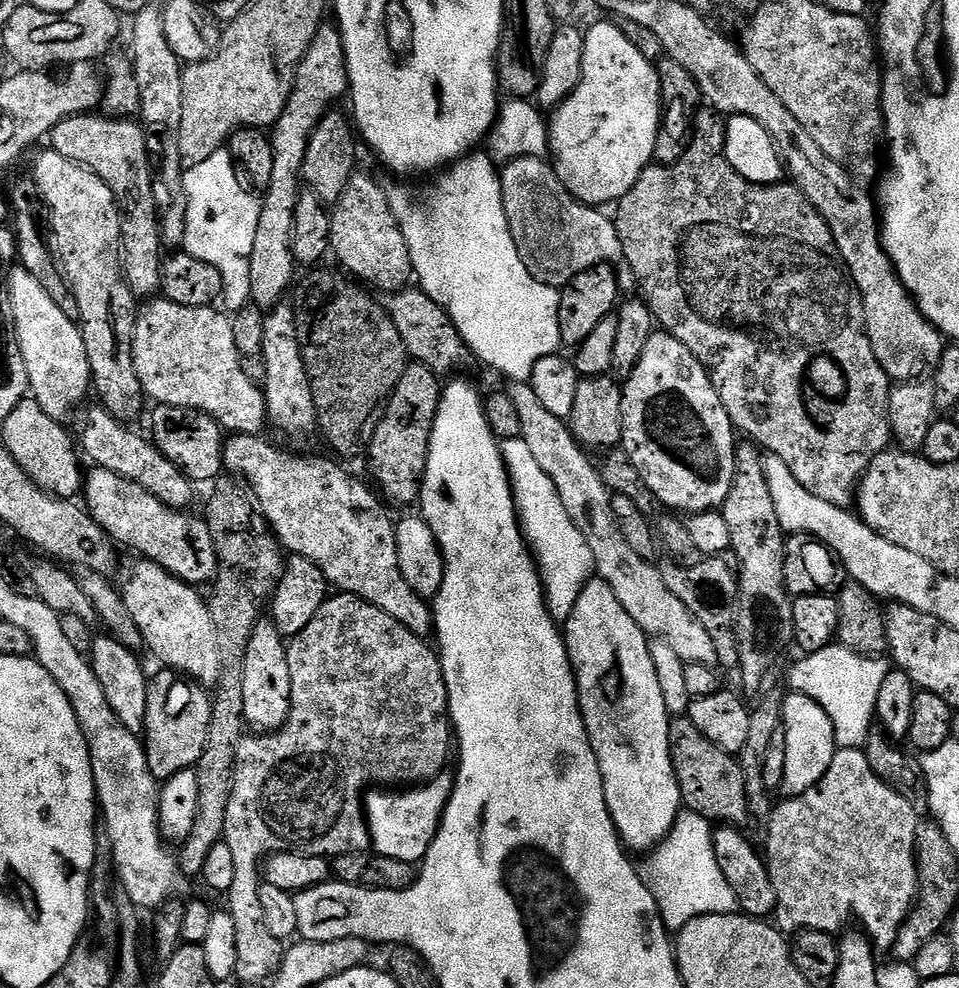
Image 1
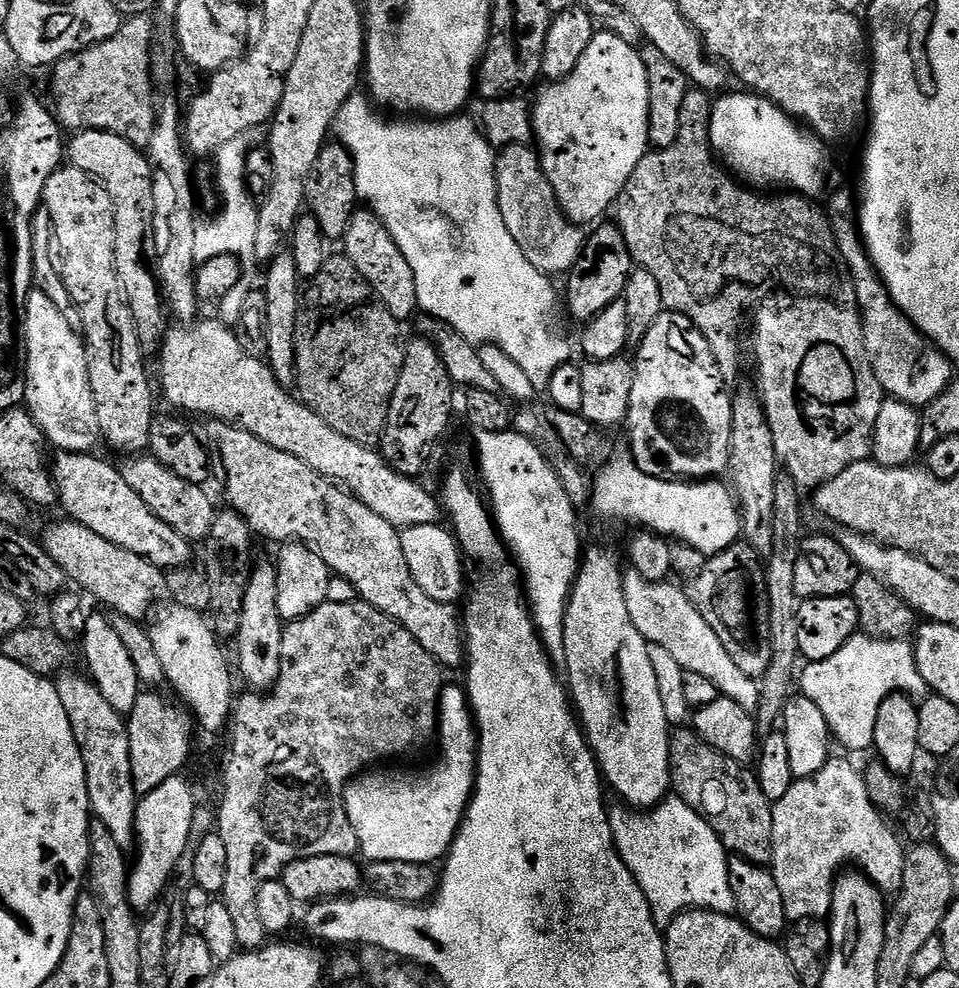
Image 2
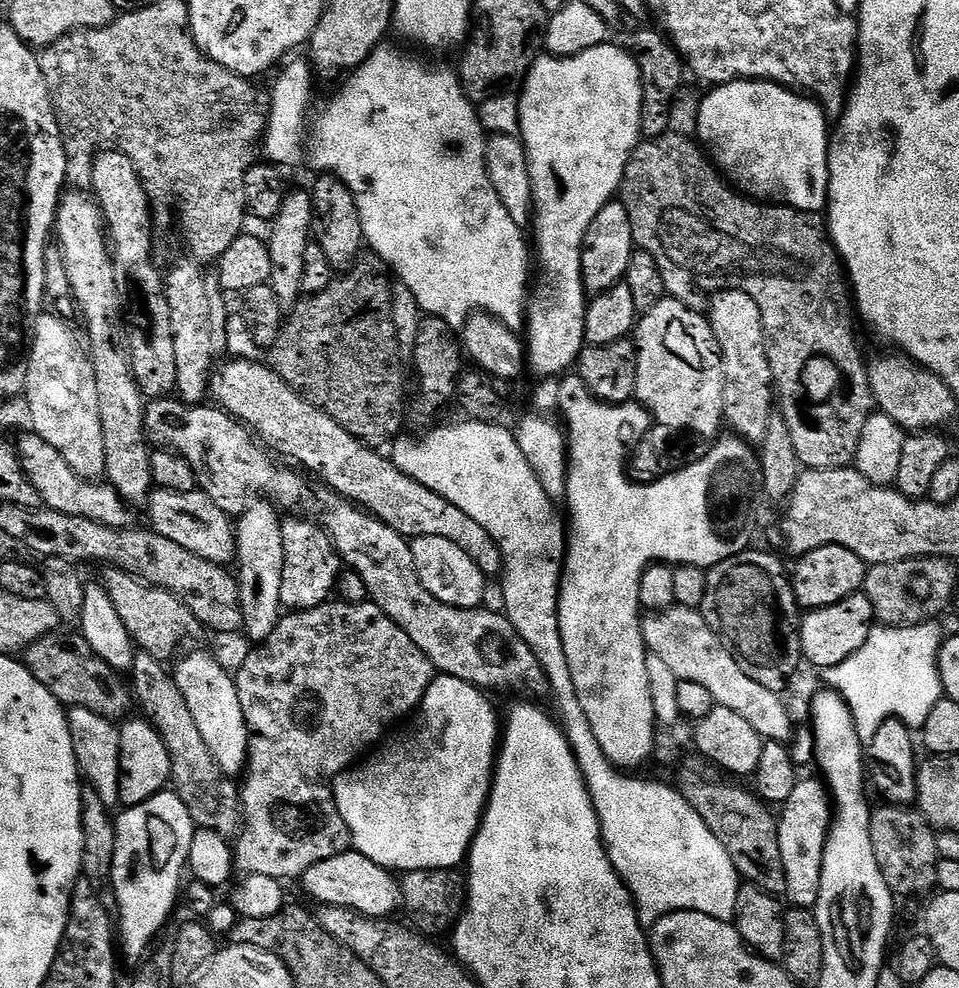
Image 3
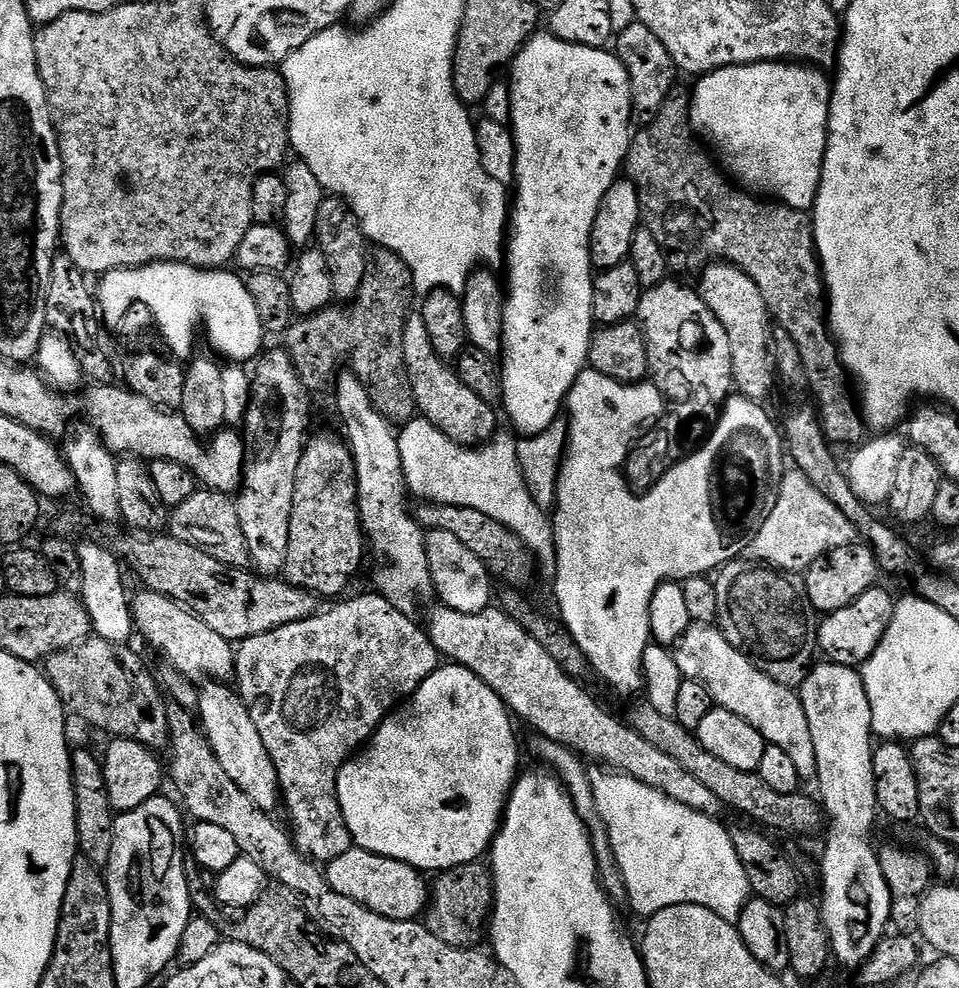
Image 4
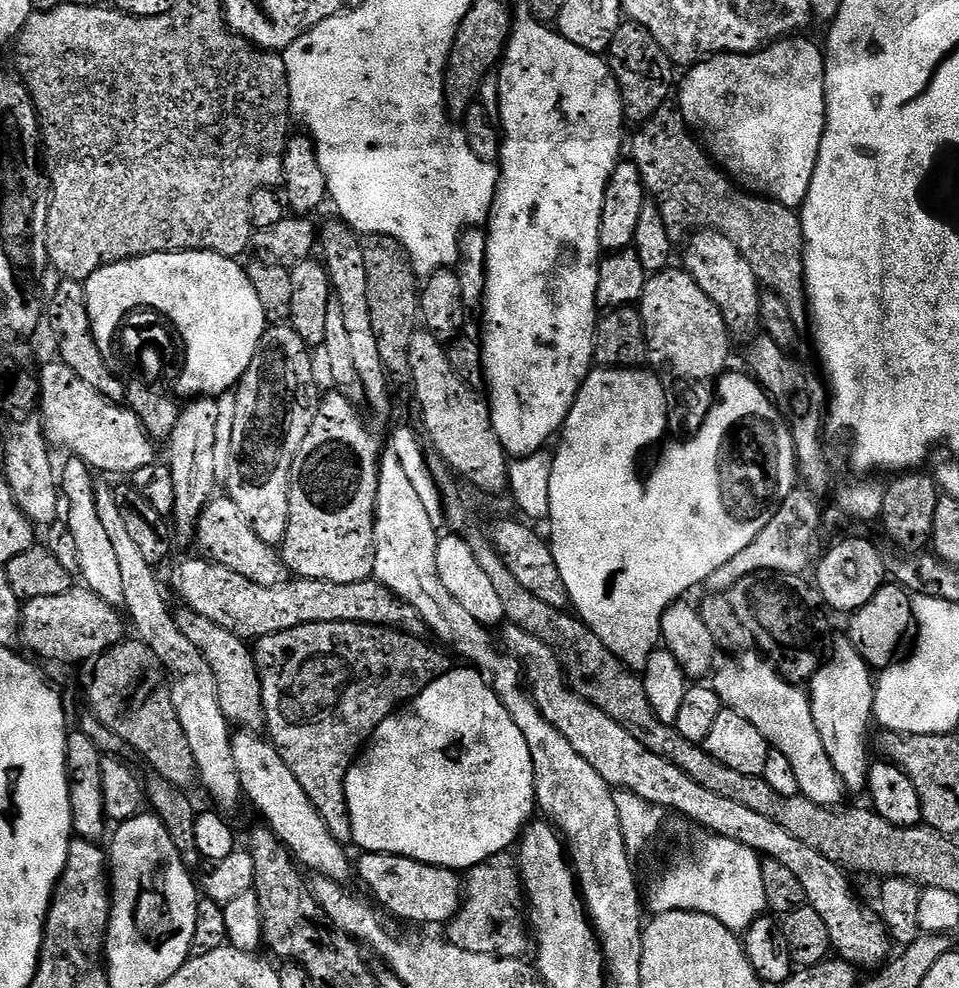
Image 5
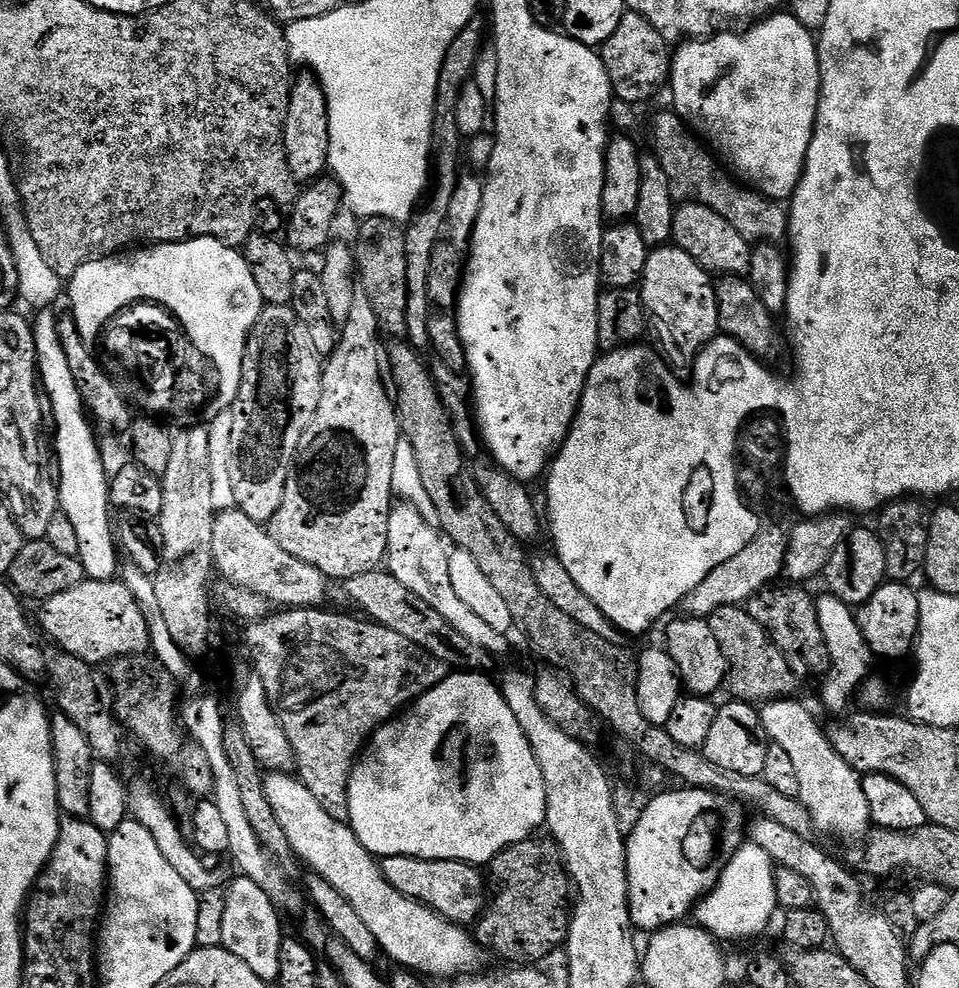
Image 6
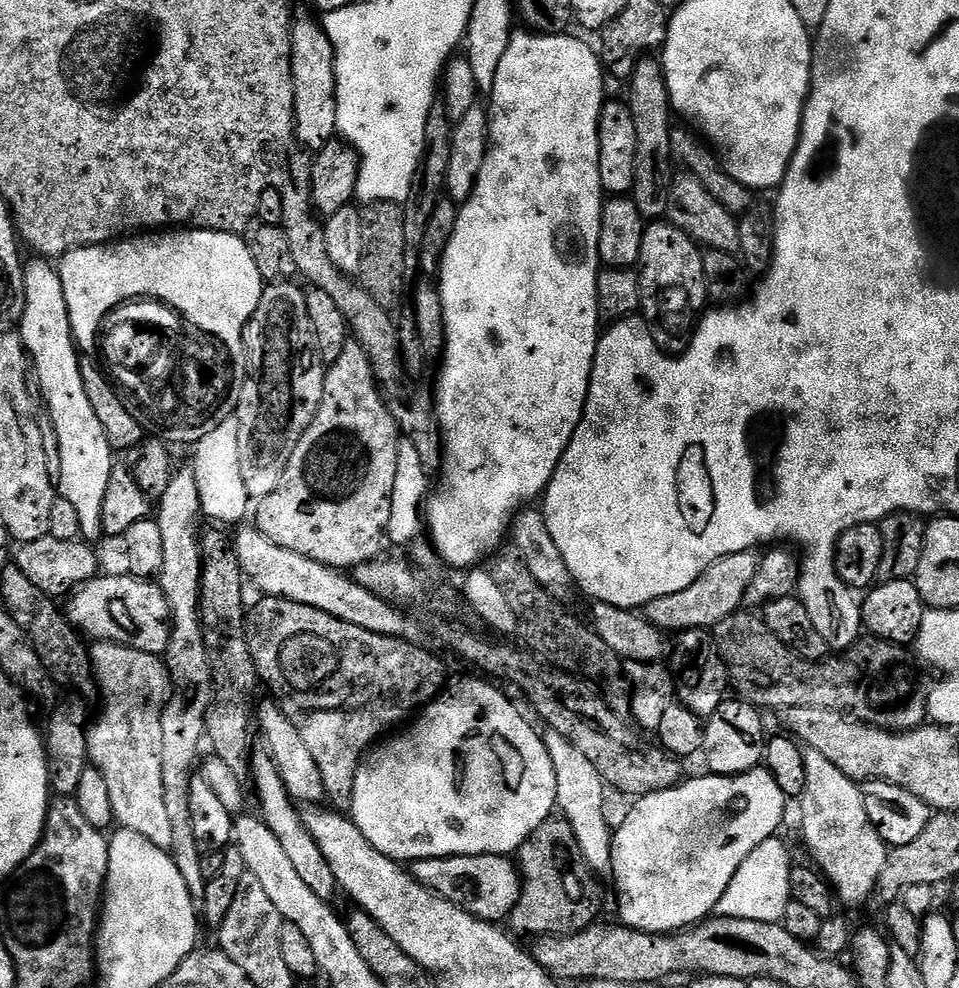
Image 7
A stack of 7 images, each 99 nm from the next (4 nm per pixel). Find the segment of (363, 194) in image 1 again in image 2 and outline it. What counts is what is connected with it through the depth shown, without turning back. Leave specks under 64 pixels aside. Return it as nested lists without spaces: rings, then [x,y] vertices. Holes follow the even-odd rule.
[[[357,211],[342,244],[343,255],[359,270],[360,276],[376,291],[377,298],[388,307],[396,320],[407,322],[412,315],[417,315],[420,303],[414,270],[410,270],[410,262],[406,262],[402,250],[398,250],[398,242],[394,242],[390,230],[386,230],[386,226],[372,211]]]

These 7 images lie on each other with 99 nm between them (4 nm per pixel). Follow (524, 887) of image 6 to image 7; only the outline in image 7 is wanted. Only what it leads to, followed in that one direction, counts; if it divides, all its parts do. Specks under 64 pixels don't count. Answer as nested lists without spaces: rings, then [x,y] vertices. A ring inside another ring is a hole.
[[[550,818],[542,822],[542,826],[522,842],[519,856],[520,897],[510,917],[511,931],[517,937],[572,936],[597,923],[596,915],[604,896],[596,881],[599,879],[580,857],[580,847],[567,820]]]

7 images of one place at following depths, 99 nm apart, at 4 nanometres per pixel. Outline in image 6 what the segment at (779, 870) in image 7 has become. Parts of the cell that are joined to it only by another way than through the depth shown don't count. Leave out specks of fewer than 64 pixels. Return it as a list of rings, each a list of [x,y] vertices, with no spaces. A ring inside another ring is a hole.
[[[744,842],[721,870],[712,891],[695,905],[694,916],[697,916],[695,919],[699,927],[711,932],[720,942],[748,940],[751,936],[762,935],[772,915],[778,912],[774,890],[775,873],[770,854],[766,854],[762,846]]]

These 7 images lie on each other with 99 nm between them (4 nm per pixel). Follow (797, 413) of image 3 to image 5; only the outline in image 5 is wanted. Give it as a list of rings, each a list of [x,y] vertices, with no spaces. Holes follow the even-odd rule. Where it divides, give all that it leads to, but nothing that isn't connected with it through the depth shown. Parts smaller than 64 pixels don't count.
[[[665,106],[654,110],[646,123],[635,129],[636,137],[632,140],[631,163],[638,166],[642,174],[644,191],[654,201],[662,214],[662,222],[666,222],[668,237],[680,242],[697,230],[711,230],[726,234],[734,246],[750,262],[757,280],[769,288],[769,291],[782,298],[790,310],[793,322],[799,326],[809,323],[808,289],[804,287],[804,235],[800,225],[800,217],[785,204],[753,194],[737,186],[717,165],[711,155],[702,147],[701,141],[690,131],[688,123],[679,107]]]

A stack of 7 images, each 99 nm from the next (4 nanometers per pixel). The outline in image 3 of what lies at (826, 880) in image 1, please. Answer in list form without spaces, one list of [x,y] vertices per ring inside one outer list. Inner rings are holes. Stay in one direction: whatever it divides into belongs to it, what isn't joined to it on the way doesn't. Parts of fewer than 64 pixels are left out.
[[[797,779],[790,798],[779,813],[778,840],[782,846],[782,862],[786,866],[787,903],[797,908],[815,909],[818,902],[818,890],[822,886],[822,862],[828,842],[828,831],[832,826],[834,805],[823,779]]]

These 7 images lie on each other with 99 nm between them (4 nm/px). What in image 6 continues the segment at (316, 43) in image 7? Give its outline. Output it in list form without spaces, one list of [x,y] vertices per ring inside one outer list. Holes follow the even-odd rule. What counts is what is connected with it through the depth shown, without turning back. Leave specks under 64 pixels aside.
[[[308,70],[301,73],[301,76],[299,73],[292,81],[292,93],[284,119],[284,142],[290,174],[297,182],[311,182],[321,179],[328,168],[330,114],[326,96],[318,78]]]

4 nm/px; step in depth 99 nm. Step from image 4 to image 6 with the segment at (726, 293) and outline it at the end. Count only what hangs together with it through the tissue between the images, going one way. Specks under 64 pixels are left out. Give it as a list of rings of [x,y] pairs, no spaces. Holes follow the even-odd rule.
[[[684,202],[677,207],[674,214],[671,243],[675,247],[686,250],[698,266],[702,266],[710,274],[721,276],[744,276],[750,270],[753,245],[726,218],[722,218],[714,210],[701,204]]]

